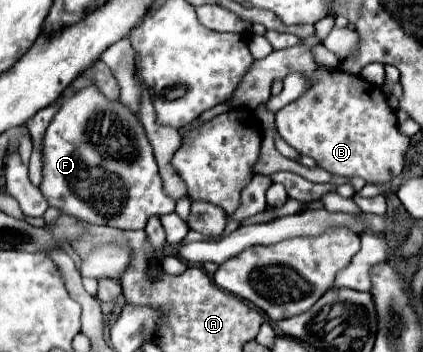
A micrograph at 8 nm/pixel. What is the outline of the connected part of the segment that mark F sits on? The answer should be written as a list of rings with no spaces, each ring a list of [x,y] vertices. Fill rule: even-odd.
[[[97,85],[83,87],[69,99],[59,99],[59,109],[43,137],[43,183],[39,189],[51,207],[57,207],[63,213],[79,217],[87,223],[117,229],[143,229],[147,217],[175,211],[175,201],[163,193],[153,147],[139,117],[121,101],[107,99]]]

